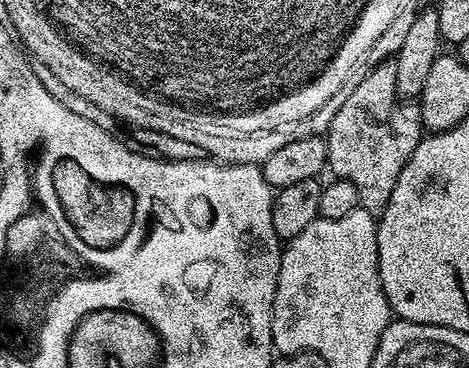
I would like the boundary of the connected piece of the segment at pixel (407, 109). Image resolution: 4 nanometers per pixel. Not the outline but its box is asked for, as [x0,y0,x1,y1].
[327,62,425,217]

